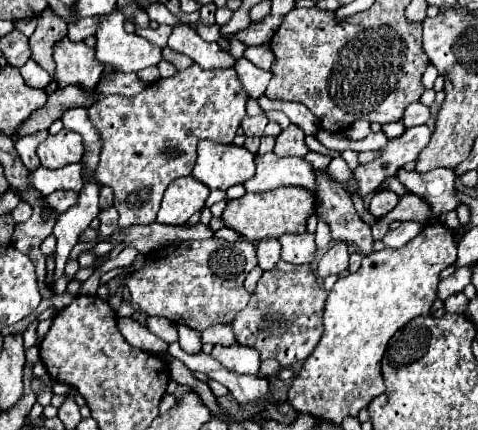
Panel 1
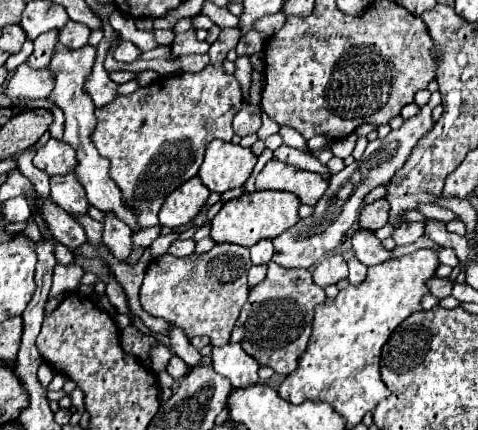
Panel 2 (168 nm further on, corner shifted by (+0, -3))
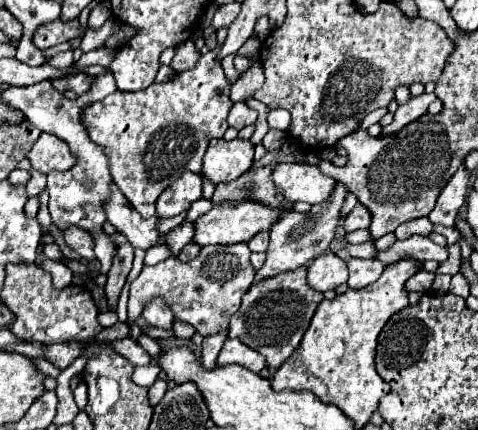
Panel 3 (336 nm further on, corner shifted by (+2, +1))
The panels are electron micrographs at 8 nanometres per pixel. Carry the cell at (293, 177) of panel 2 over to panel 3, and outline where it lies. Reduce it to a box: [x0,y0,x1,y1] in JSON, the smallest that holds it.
[273,164,335,204]

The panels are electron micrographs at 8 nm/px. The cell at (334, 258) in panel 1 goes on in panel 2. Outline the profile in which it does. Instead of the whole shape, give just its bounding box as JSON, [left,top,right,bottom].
[313,254,347,288]

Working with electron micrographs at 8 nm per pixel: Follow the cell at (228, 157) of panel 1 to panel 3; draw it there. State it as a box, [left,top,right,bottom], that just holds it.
[203,138,253,184]

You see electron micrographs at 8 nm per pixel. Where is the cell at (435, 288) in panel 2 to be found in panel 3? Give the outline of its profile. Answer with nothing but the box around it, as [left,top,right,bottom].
[405,268,435,292]

